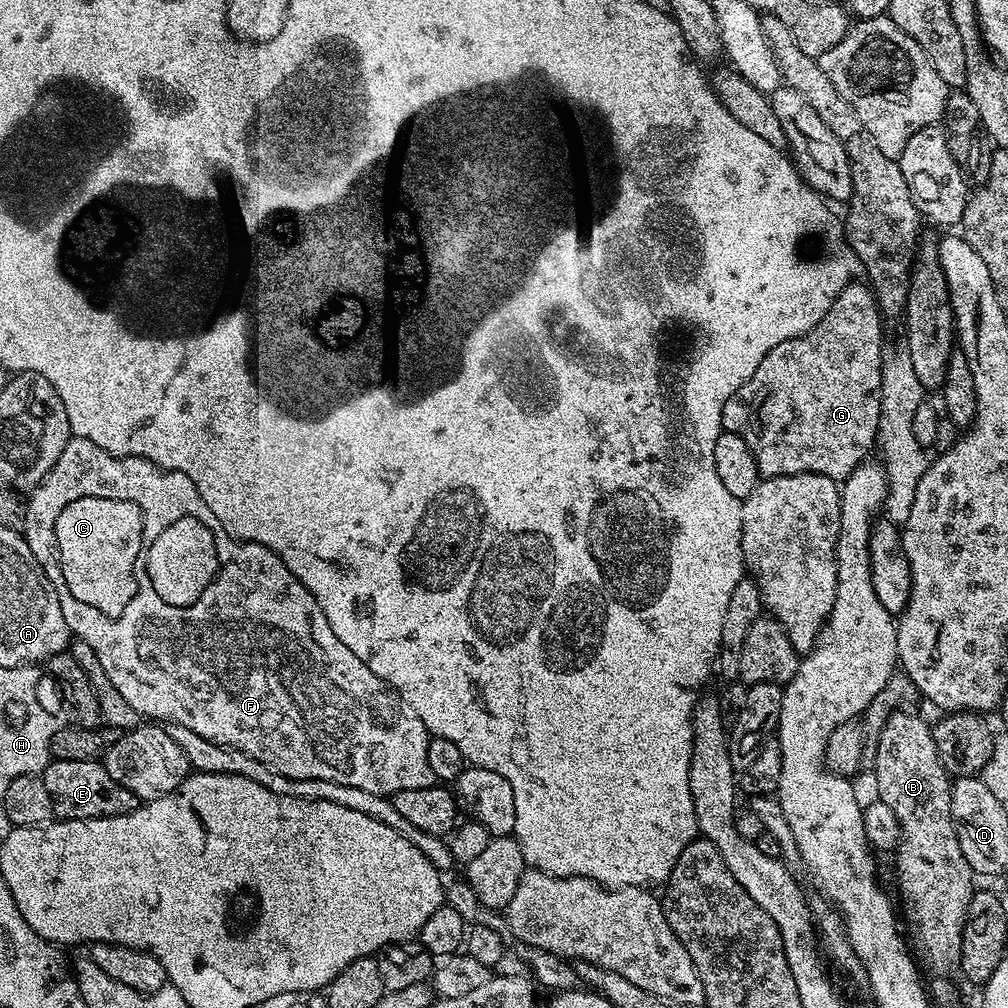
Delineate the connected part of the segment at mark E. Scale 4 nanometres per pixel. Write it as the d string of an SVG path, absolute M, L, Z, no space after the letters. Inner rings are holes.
M52 760L44 765L42 779L46 786L46 794L50 794L52 811L62 820L89 820L103 816L121 816L130 814L138 806L135 794L126 790L104 769L100 760L83 760L82 762L66 762Z

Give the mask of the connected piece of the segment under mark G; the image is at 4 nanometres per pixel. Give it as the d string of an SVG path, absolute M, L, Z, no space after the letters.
M849 282L844 287L842 294L838 294L834 306L830 306L830 310L824 315L822 322L818 322L818 326L814 326L812 331L807 332L805 336L794 338L790 342L782 342L778 346L774 346L774 350L770 350L766 354L766 358L762 358L762 366L758 366L758 370L754 370L750 382L742 385L726 402L722 421L723 431L738 434L744 439L746 446L750 446L750 454L754 454L754 458L758 462L761 477L818 474L842 482L858 465L869 459L868 451L873 451L880 417L880 383L884 373L886 347L884 348L884 332L880 329L882 314L876 306L875 295L867 283L856 283Z

